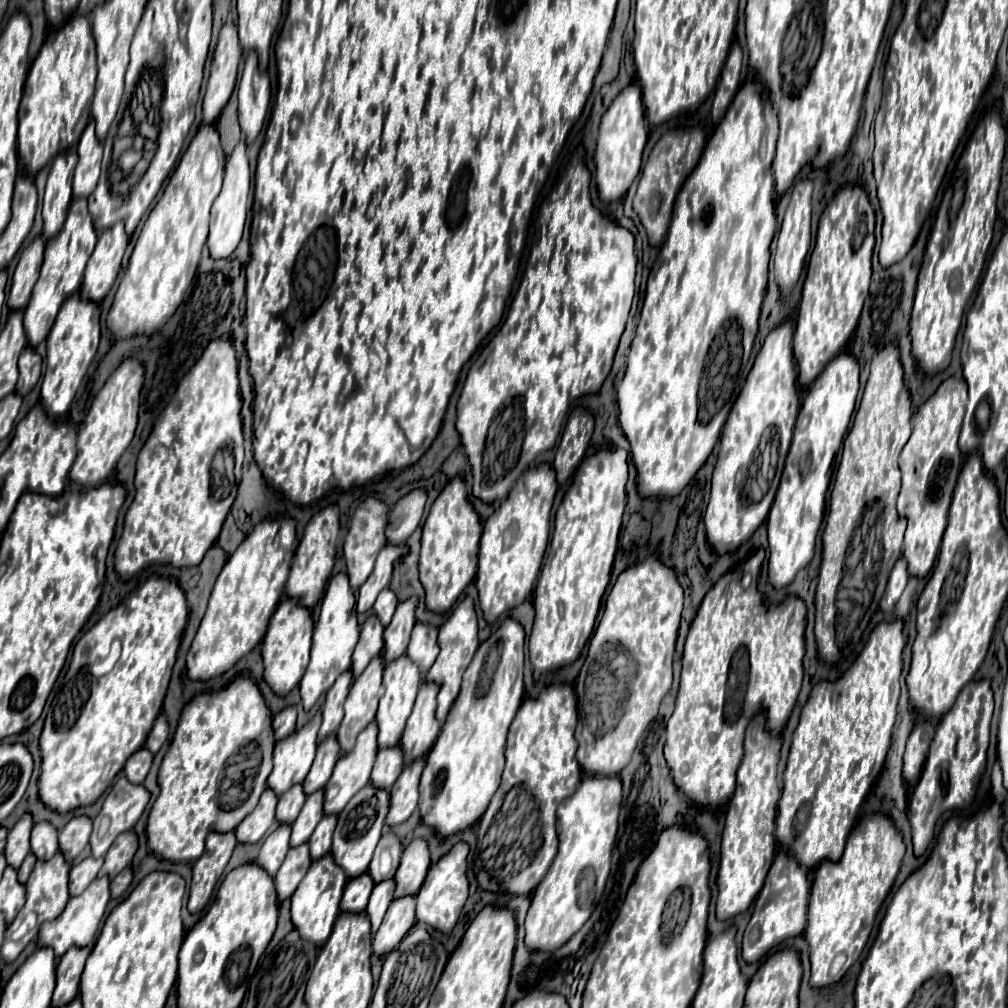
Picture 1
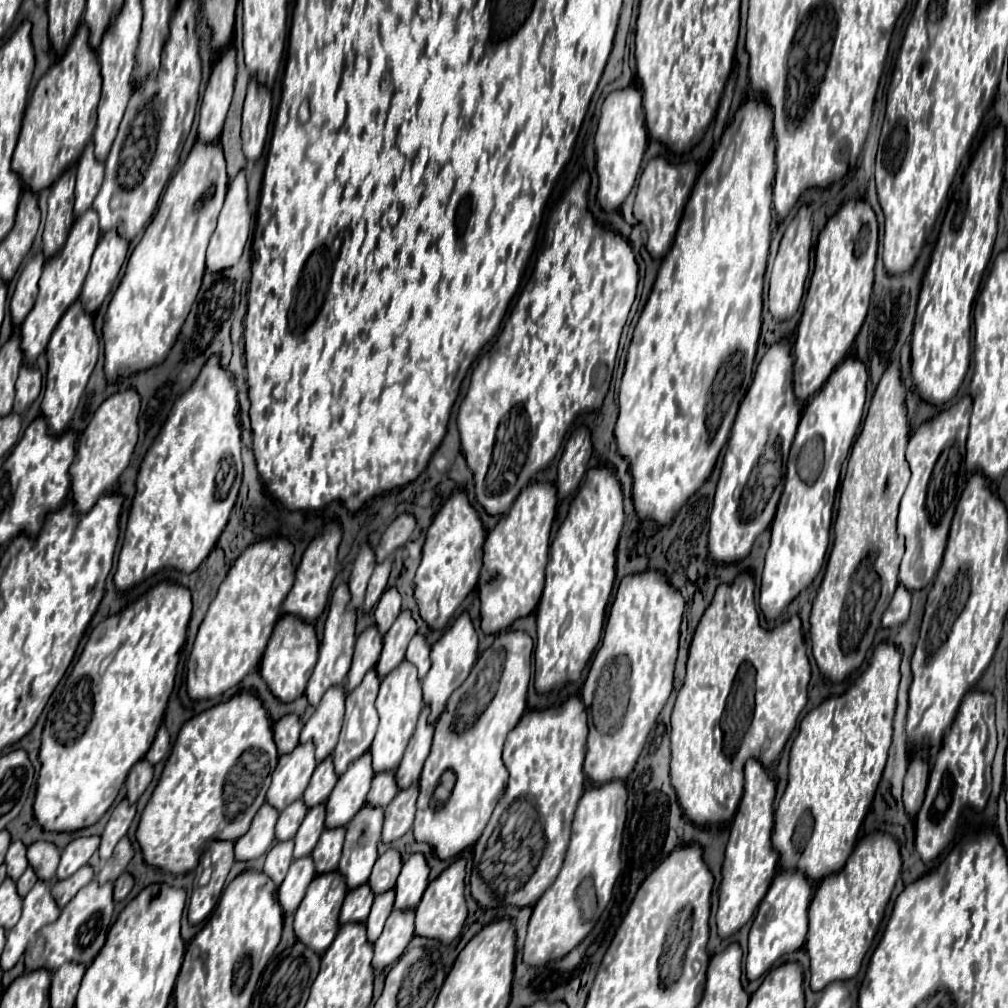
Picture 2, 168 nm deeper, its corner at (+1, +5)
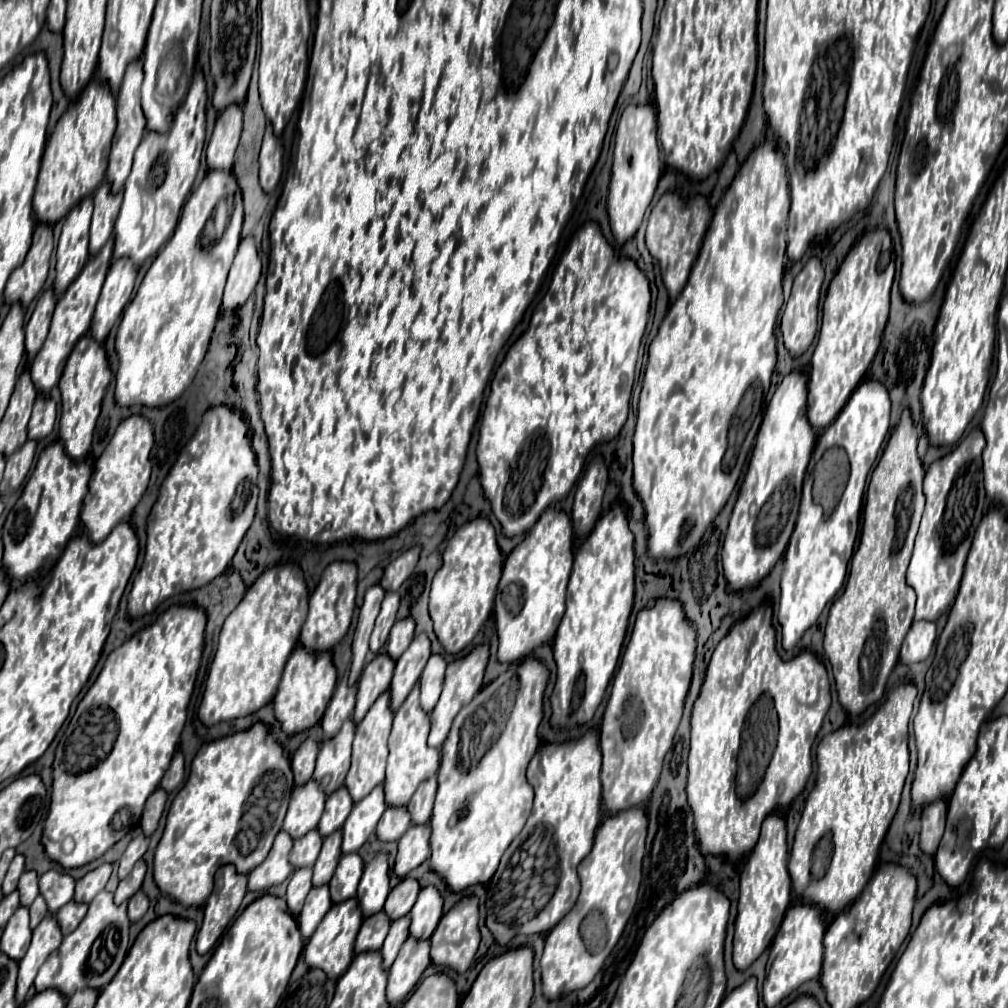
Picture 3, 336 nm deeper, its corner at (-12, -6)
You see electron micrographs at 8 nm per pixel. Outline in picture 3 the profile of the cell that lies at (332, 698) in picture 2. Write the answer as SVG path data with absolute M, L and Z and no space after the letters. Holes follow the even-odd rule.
M346 720L342 730L332 740L320 746L314 778L320 782L324 776L328 776L328 784L324 788L326 794L336 792L344 784L344 778L350 770L352 740L354 740L354 722Z

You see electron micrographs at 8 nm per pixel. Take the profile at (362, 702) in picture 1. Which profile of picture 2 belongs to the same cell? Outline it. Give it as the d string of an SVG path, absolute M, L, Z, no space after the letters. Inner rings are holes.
M375 669L367 671L367 675L363 677L361 685L355 687L347 699L345 699L345 721L343 721L343 729L341 729L341 735L339 735L339 743L333 751L333 763L335 763L335 771L341 775L341 771L345 771L345 767L357 759L359 755L363 755L369 747L371 747L371 741L373 741L373 735L377 731L377 723L379 723L379 717L377 717L377 709L375 709L375 697L377 697L377 687L379 687L381 679L377 675Z

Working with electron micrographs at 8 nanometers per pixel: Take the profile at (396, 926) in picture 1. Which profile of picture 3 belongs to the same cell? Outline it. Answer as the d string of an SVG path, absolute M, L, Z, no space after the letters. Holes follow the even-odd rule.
M414 938L406 940L402 946L402 954L398 954L394 966L388 976L388 992L386 998L392 1006L404 1002L414 988L418 986L422 972L430 966L430 942L414 942Z

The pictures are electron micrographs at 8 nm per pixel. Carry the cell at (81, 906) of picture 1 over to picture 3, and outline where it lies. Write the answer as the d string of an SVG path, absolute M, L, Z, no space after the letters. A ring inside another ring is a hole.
M100 892L88 906L88 914L80 922L80 926L64 936L60 948L58 948L58 958L60 958L60 968L52 976L50 982L46 982L44 988L52 986L60 990L66 998L70 998L76 990L82 988L92 988L92 990L102 990L118 972L122 966L126 954L128 954L128 916L126 916L126 904L116 906L112 902L110 892Z

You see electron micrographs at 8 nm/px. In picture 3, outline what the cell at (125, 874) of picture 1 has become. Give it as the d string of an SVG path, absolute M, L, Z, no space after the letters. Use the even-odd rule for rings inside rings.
M140 890L128 902L128 918L130 918L130 922L138 922L146 914L146 910L148 910L148 896Z

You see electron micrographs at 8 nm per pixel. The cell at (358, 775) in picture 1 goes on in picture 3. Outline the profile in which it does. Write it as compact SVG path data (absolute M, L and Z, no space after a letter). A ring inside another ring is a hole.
M382 784L376 786L362 802L356 802L350 818L346 820L344 828L342 828L342 854L350 854L350 852L358 852L362 848L362 844L368 840L368 836L376 830L376 824L380 820L380 816L386 810L386 802L384 802L384 788Z

